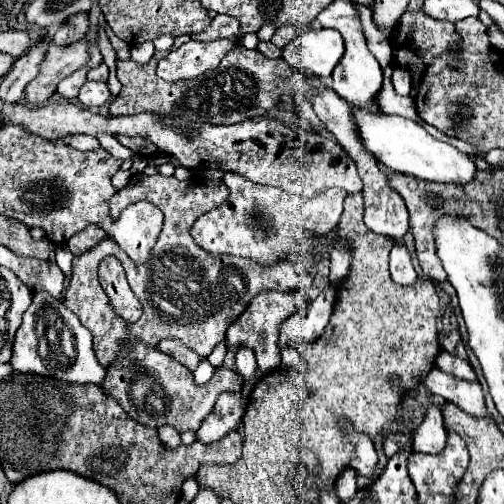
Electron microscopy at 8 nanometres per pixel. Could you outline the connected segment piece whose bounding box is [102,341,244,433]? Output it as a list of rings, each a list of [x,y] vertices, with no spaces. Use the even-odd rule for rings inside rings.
[[[132,341],[132,349],[130,345],[122,347],[116,363],[108,367],[108,375],[102,383],[102,389],[106,391],[106,395],[112,395],[134,421],[152,429],[158,425],[172,425],[180,433],[184,433],[190,429],[196,431],[200,427],[200,423],[212,411],[220,393],[238,393],[242,385],[242,375],[228,367],[218,367],[208,383],[196,385],[192,371],[186,371],[186,367],[182,367],[182,363],[178,363],[172,355],[166,355],[156,347],[146,347],[142,341]]]

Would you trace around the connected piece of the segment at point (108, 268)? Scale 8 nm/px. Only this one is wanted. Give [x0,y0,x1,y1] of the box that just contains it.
[98,255,142,323]

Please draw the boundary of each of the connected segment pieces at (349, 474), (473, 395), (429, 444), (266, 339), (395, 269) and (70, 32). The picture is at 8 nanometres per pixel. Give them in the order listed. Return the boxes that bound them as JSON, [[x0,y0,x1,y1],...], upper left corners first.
[[334,467,358,501],[420,369,488,417],[414,405,446,453],[226,291,308,373],[390,243,418,285],[52,11,90,45]]

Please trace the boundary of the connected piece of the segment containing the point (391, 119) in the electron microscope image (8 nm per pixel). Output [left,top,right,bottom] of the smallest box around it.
[352,107,476,185]

